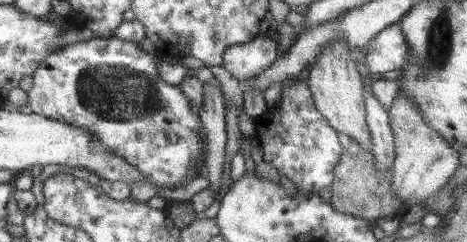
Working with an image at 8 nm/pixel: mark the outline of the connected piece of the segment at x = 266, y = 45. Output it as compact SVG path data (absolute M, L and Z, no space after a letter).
M269 32L266 37L257 36L249 43L232 45L225 54L223 67L242 84L267 71L280 56L278 42Z

